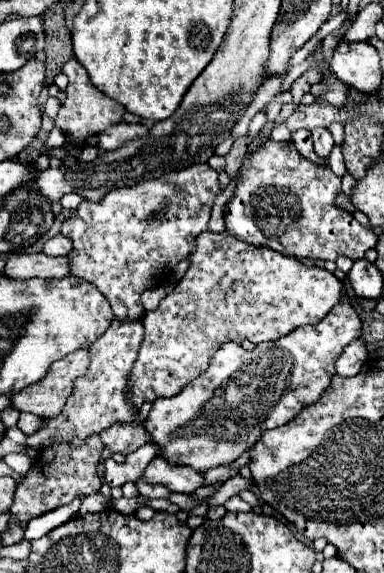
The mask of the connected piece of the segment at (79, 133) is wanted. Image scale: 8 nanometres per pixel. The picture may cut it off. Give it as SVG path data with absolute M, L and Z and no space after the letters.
M70 58L68 62L64 62L62 64L62 72L68 76L70 84L66 88L66 102L60 106L60 112L56 116L56 126L62 128L62 132L66 134L68 140L80 144L86 138L104 132L108 126L122 122L124 106L120 106L116 100L104 96L104 92L94 88L94 84L90 82L84 66L76 58Z

